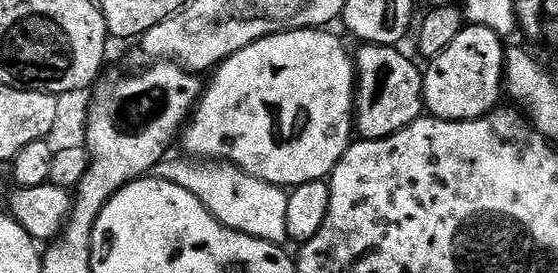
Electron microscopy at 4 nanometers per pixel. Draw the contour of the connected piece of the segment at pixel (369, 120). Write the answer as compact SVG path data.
M367 44L353 57L356 73L354 89L354 126L364 140L388 138L407 128L424 112L421 67L417 68L397 47L389 44Z

